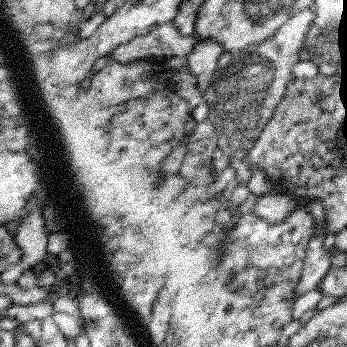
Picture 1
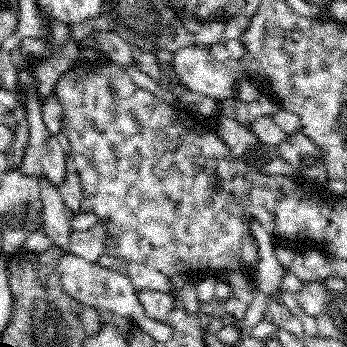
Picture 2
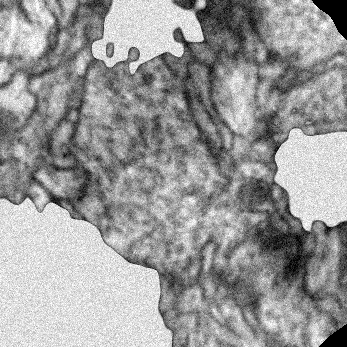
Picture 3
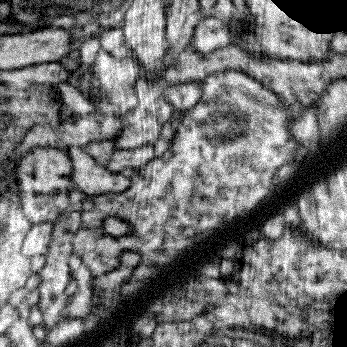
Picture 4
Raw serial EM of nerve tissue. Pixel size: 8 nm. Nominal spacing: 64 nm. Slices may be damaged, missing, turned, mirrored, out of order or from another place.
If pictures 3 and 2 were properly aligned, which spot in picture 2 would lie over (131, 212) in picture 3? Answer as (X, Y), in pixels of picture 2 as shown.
(159, 221)

